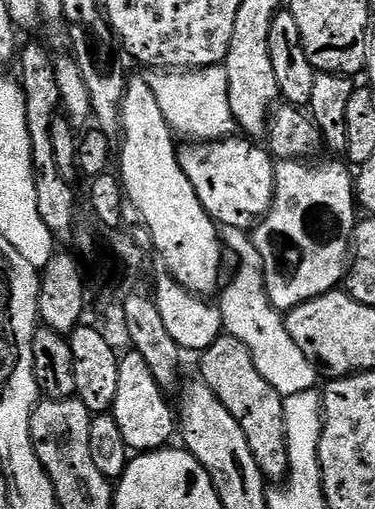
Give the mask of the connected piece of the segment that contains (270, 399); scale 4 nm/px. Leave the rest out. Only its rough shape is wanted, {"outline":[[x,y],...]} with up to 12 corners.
{"outline":[[221,335],[200,377],[238,419],[269,482],[288,475],[284,398],[238,339]]}

